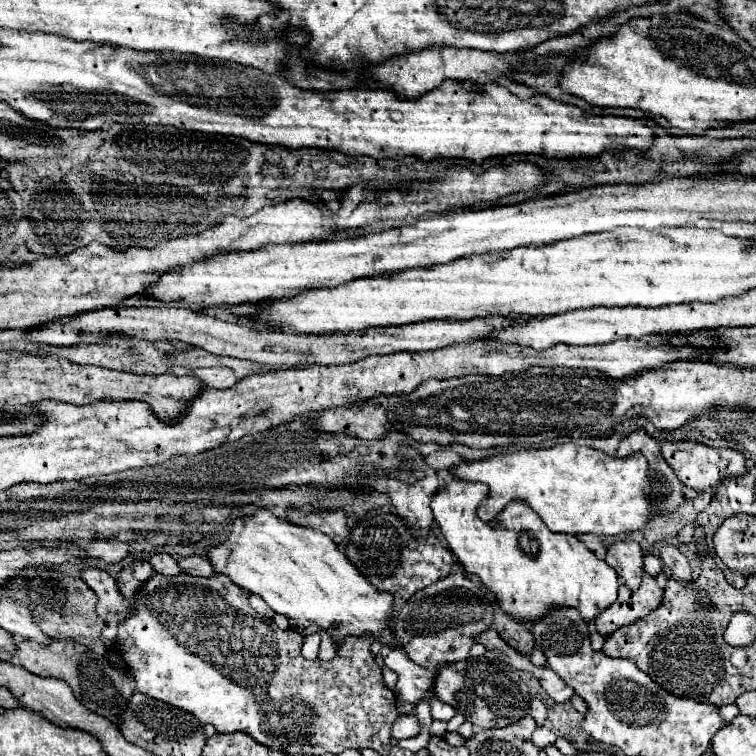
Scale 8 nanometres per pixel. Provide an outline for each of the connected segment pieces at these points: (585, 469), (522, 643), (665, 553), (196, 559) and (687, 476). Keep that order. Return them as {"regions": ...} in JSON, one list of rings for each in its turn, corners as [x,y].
{"regions":[[[[561,443],[549,449],[519,449],[513,453],[499,453],[487,459],[479,459],[479,461],[463,459],[461,463],[453,465],[449,471],[457,479],[479,481],[489,487],[487,501],[483,501],[477,507],[477,517],[485,523],[493,521],[511,501],[527,503],[541,517],[541,521],[549,527],[549,531],[567,533],[567,535],[581,535],[581,533],[621,535],[621,533],[629,533],[629,531],[637,531],[645,527],[647,517],[649,517],[649,501],[645,497],[645,489],[649,489],[647,461],[641,455],[619,459],[619,457],[611,457],[591,447]]],[[[495,613],[495,629],[499,633],[499,637],[509,645],[513,647],[515,651],[523,653],[523,655],[531,655],[533,647],[535,647],[535,637],[531,631],[527,631],[525,625],[517,623],[517,621],[511,621],[511,617],[505,617],[505,613]]],[[[665,543],[661,547],[661,553],[659,553],[661,561],[665,567],[669,567],[671,575],[683,583],[691,583],[691,565],[687,561],[687,557],[675,547],[675,545],[669,545]]],[[[193,555],[193,557],[183,557],[183,559],[177,559],[177,563],[181,565],[181,569],[189,575],[199,575],[199,577],[213,577],[215,575],[215,569],[209,561],[209,557],[199,557],[199,555]]],[[[661,441],[661,451],[663,451],[665,461],[675,471],[675,475],[683,481],[683,485],[687,485],[693,491],[713,489],[717,483],[721,483],[729,475],[743,475],[747,471],[743,453],[733,451],[733,449],[713,449],[701,443],[693,443],[693,441],[679,441],[679,443]]]]}

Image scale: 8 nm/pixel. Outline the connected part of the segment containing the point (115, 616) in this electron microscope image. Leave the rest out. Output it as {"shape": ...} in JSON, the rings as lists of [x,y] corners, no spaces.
{"shape":[[[89,567],[89,571],[83,571],[81,579],[97,593],[97,613],[105,621],[103,639],[107,643],[117,641],[117,625],[129,617],[129,607],[117,587],[117,583],[109,577],[109,573]]]}

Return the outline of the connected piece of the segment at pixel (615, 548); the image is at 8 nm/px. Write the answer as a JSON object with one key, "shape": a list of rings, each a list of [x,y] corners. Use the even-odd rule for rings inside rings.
{"shape":[[[627,539],[613,543],[607,549],[605,561],[617,571],[623,585],[627,585],[631,591],[639,589],[643,577],[643,551],[635,541]]]}

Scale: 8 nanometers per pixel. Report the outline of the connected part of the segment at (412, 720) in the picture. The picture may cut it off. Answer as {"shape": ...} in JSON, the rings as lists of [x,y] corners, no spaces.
{"shape":[[[407,713],[407,715],[399,715],[399,719],[391,725],[393,737],[399,739],[409,739],[409,737],[417,737],[421,733],[421,723],[417,721],[415,713]]]}

